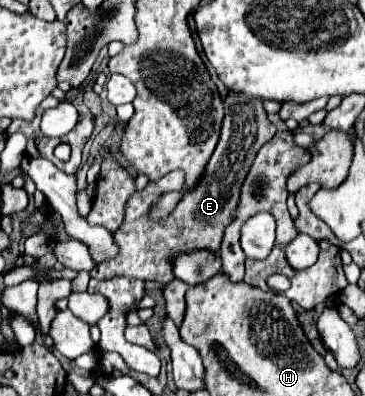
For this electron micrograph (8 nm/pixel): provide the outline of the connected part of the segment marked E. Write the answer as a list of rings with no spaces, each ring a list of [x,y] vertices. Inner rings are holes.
[[[230,93],[226,99],[224,99],[224,121],[222,121],[222,131],[220,131],[220,139],[218,139],[218,143],[216,143],[216,151],[212,153],[212,157],[210,157],[210,161],[208,161],[208,165],[206,165],[206,171],[202,173],[202,177],[200,177],[200,181],[194,185],[194,187],[190,187],[188,191],[184,191],[186,189],[186,179],[184,179],[184,171],[172,171],[172,173],[168,173],[168,175],[164,175],[162,179],[158,179],[158,181],[150,181],[144,189],[140,189],[140,191],[136,191],[130,199],[128,199],[128,203],[126,203],[126,219],[124,219],[124,223],[122,223],[122,227],[114,233],[114,239],[116,239],[116,243],[120,245],[120,255],[118,257],[114,257],[114,259],[110,259],[110,261],[104,261],[104,263],[100,263],[96,269],[92,269],[90,271],[90,275],[92,277],[96,277],[96,279],[108,279],[108,277],[116,277],[116,275],[122,275],[122,277],[138,277],[138,279],[146,279],[146,281],[160,281],[160,283],[170,283],[172,279],[174,279],[174,273],[172,273],[172,259],[174,259],[174,255],[178,255],[178,253],[182,253],[182,251],[188,251],[188,249],[212,249],[212,251],[216,251],[216,249],[220,249],[220,239],[224,237],[224,227],[228,225],[228,223],[232,223],[232,217],[236,215],[236,207],[238,207],[238,203],[240,203],[240,183],[244,183],[244,179],[246,179],[246,175],[248,175],[248,171],[250,171],[250,167],[252,167],[252,163],[254,163],[254,157],[256,157],[256,153],[258,153],[258,149],[264,145],[264,143],[268,143],[272,137],[274,137],[274,133],[276,133],[276,127],[268,121],[268,117],[266,117],[266,109],[264,109],[264,105],[262,105],[262,99],[260,97],[254,97],[254,95],[240,95],[240,93]],[[170,191],[184,191],[184,195],[182,195],[182,199],[180,199],[180,203],[176,205],[176,209],[168,215],[168,217],[164,217],[164,221],[152,221],[150,219],[150,209],[152,209],[152,203],[160,197],[160,195],[164,195],[164,193],[170,193]]]

